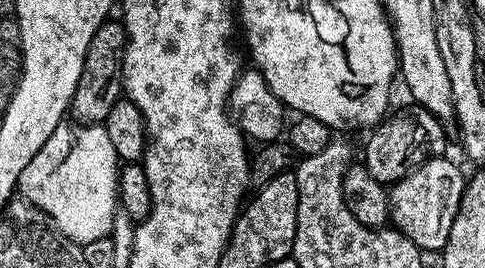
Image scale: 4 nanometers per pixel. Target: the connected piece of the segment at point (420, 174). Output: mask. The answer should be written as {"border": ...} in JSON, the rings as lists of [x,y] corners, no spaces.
{"border":[[[448,157],[427,159],[405,179],[391,184],[392,214],[390,217],[394,227],[422,252],[443,252],[446,241],[450,237],[451,226],[454,225],[454,219],[460,209],[465,182],[466,175],[463,175],[459,165],[451,163]]]}

